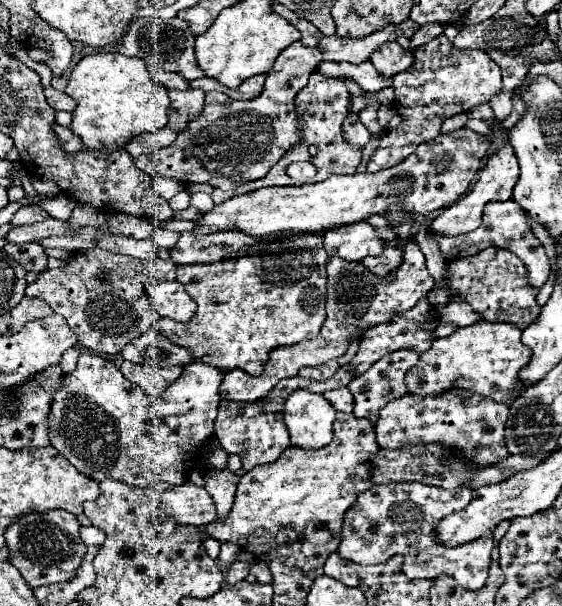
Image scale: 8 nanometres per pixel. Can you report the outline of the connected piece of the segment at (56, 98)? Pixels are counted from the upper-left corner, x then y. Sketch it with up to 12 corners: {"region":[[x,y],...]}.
{"region":[[46,87],[46,103],[62,111],[74,111],[74,101],[64,91]]}

